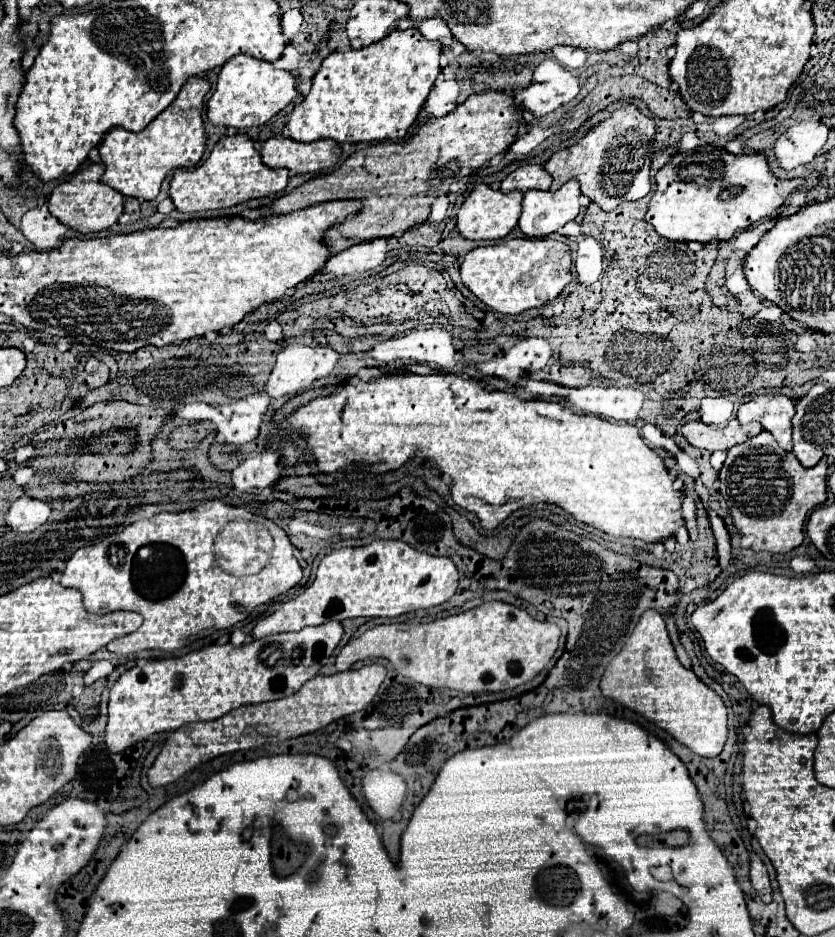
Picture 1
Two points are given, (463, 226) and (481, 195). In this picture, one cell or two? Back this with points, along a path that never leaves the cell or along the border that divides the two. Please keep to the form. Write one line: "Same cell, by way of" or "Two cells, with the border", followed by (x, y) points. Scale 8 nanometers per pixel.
Same cell, by way of (473, 209)

